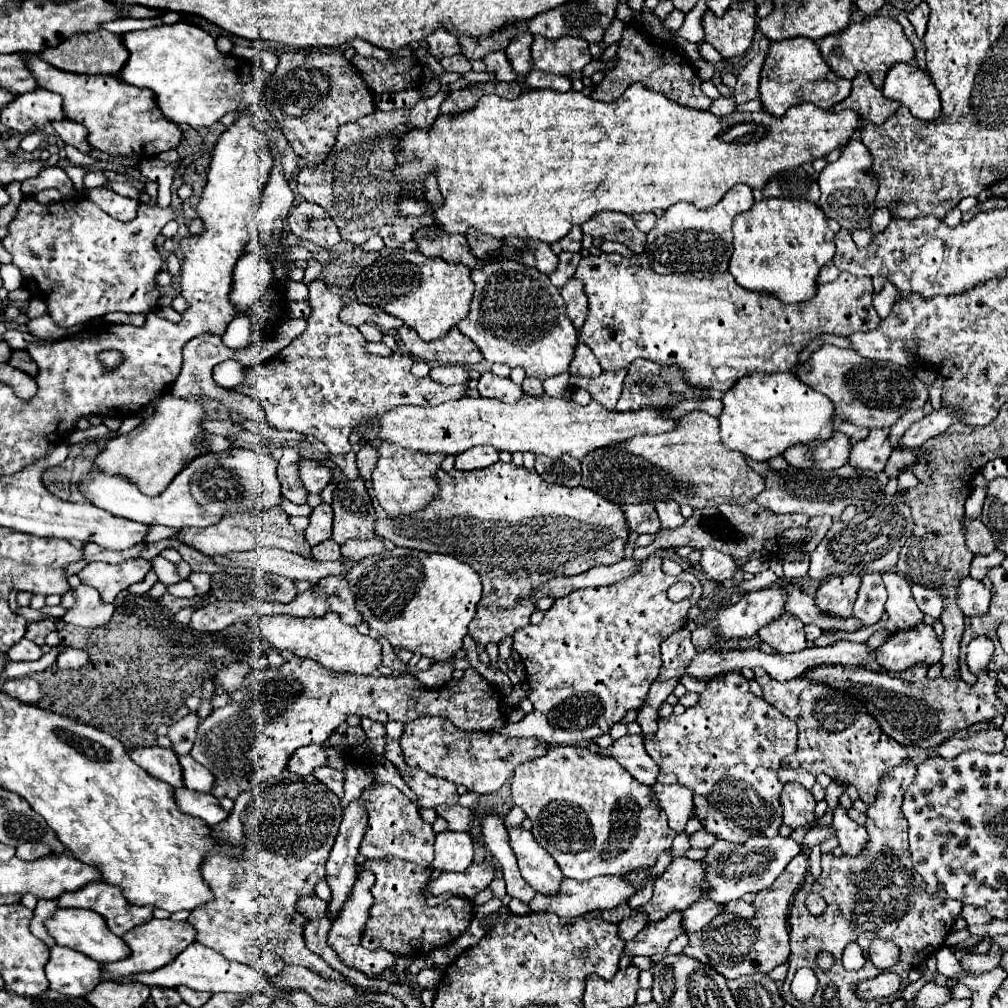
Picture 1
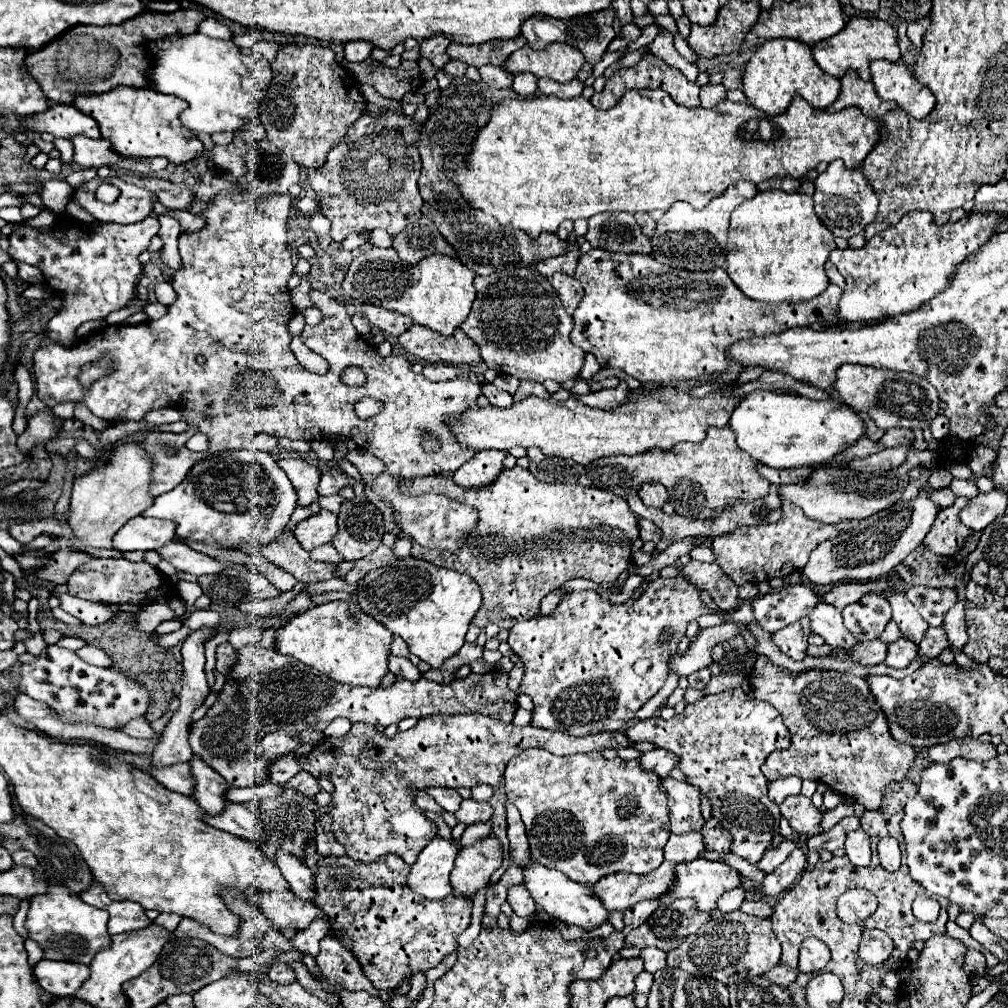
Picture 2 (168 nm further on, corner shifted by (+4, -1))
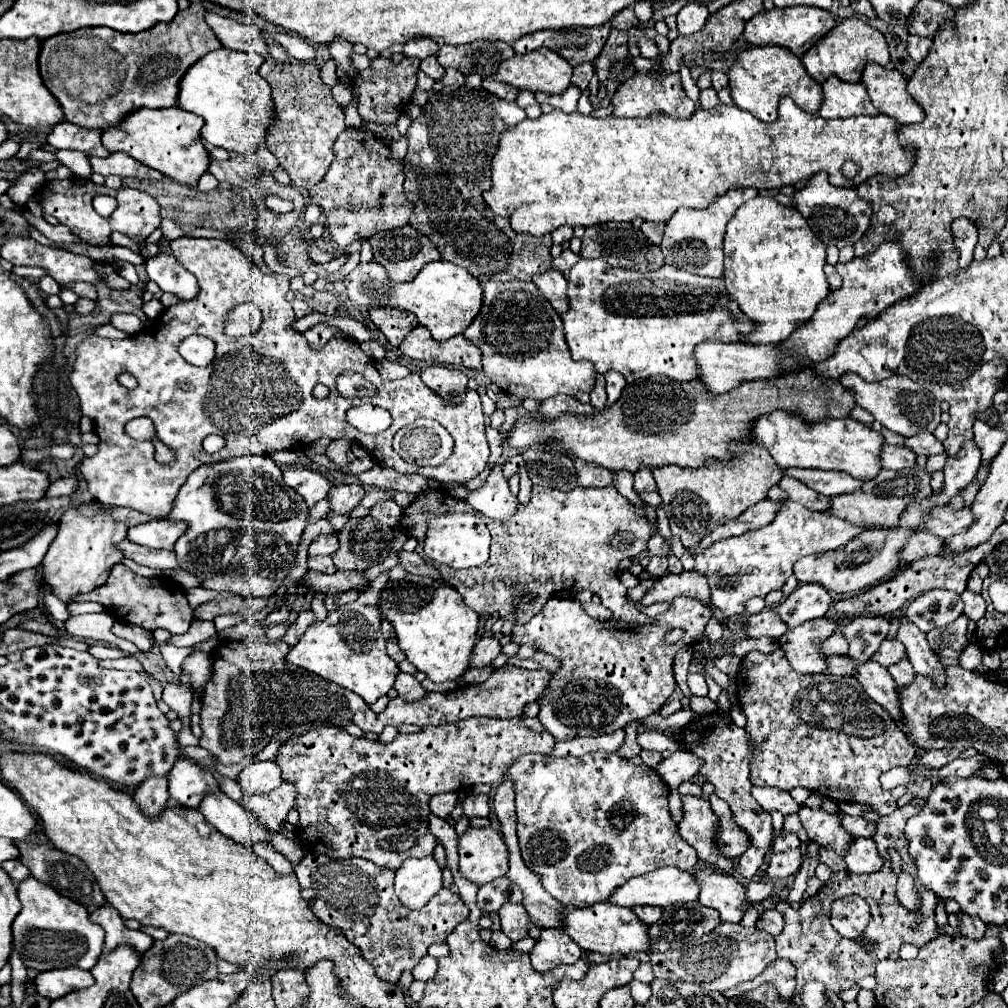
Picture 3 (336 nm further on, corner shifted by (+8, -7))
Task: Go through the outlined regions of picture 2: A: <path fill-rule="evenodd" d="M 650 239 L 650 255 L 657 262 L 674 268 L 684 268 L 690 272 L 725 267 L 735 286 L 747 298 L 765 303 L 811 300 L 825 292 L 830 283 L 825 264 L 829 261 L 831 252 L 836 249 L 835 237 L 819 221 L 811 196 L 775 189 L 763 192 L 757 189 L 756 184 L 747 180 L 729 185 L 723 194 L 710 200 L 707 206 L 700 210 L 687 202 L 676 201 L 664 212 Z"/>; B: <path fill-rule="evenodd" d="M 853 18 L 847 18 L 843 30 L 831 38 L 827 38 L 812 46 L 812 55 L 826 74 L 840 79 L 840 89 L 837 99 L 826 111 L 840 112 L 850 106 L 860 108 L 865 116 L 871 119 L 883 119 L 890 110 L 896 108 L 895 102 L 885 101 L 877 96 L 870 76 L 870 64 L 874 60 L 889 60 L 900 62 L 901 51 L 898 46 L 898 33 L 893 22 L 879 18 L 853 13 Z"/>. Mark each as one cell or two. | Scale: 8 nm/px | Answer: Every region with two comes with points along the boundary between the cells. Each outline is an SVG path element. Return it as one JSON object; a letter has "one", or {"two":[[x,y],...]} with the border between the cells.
{"A":{"two":[[760,191],[753,197],[743,201],[729,216],[725,244],[725,266]]},"B":{"two":[[840,79],[850,69],[863,80],[869,81]]}}

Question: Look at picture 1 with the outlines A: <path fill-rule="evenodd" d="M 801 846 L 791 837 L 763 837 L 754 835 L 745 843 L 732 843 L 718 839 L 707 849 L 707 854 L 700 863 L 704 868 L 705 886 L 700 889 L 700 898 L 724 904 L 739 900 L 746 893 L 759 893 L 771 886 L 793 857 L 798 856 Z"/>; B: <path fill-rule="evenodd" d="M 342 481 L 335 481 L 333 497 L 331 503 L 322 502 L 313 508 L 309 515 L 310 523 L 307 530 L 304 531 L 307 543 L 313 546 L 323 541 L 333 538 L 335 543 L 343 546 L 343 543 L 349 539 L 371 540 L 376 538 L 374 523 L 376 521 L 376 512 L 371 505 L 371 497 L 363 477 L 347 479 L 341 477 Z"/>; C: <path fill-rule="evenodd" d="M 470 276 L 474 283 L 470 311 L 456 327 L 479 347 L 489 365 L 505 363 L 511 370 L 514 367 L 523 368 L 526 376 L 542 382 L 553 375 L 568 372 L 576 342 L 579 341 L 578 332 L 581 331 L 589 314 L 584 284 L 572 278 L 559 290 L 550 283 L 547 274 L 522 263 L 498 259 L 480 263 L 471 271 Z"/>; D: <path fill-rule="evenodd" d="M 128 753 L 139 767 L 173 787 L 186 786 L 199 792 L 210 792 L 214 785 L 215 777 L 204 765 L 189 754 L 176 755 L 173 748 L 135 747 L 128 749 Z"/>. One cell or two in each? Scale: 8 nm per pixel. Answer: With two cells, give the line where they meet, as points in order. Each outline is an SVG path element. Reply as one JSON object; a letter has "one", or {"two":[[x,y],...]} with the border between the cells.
{"A":"one","B":{"two":[[330,503],[332,510],[332,537]]},"C":{"two":[[560,290],[566,315],[578,331]]},"D":{"two":[[177,755],[175,758],[178,761],[184,785]]}}

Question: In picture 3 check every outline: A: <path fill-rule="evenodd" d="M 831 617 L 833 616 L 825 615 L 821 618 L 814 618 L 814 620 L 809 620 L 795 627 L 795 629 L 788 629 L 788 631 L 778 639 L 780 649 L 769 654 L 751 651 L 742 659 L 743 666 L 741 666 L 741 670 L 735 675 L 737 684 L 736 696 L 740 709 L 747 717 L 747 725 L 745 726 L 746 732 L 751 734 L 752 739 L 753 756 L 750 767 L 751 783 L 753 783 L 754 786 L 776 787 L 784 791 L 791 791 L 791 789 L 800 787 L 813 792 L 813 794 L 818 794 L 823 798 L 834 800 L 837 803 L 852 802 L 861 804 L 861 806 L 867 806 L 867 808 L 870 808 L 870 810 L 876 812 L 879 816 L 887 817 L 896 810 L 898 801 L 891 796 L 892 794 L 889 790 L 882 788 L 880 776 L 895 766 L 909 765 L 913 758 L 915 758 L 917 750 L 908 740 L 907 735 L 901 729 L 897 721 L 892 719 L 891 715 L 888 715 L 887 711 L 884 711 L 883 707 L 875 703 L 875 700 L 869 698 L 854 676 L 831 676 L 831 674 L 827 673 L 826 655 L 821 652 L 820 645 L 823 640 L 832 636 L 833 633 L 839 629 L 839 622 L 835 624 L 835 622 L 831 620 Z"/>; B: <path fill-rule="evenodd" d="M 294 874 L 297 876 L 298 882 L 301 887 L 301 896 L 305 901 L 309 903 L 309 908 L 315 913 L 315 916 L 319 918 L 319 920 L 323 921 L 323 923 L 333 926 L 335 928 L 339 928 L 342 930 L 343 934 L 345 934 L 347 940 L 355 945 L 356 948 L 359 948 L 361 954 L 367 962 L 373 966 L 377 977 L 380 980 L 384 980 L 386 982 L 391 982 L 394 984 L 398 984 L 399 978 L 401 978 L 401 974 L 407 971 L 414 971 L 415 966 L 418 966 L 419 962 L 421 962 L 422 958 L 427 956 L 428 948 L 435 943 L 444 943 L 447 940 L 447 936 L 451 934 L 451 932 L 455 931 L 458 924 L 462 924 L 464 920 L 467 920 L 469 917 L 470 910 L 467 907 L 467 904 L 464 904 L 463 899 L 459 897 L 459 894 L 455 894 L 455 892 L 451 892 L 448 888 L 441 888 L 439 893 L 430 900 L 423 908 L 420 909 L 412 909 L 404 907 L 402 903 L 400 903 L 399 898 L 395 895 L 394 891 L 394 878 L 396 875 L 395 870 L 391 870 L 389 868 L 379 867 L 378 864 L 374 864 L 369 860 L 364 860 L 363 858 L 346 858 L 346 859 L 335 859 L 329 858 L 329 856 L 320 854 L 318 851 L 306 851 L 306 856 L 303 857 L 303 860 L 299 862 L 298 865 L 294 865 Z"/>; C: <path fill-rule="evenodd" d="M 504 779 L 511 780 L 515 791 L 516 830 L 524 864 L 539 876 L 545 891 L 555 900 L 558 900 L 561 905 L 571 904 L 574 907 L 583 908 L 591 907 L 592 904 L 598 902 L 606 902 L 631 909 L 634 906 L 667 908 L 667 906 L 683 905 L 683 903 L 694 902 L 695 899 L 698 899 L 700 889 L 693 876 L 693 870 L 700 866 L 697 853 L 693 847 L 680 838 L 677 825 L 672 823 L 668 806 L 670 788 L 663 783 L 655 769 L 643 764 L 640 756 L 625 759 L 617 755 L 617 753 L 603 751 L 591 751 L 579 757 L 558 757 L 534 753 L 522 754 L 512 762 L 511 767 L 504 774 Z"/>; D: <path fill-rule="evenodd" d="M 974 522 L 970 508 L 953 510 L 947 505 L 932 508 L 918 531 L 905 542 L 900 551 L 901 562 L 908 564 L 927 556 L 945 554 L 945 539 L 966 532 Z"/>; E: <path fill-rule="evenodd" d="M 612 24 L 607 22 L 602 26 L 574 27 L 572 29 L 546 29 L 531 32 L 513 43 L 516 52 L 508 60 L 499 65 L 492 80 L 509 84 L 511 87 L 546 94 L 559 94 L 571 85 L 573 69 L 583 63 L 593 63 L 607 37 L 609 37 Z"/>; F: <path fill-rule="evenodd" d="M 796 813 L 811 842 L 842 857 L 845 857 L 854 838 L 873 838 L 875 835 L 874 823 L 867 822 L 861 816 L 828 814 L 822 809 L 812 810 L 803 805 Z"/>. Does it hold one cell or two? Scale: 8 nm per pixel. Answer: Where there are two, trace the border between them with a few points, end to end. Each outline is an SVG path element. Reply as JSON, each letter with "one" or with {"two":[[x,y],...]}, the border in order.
{"A":{"two":[[780,648],[788,663],[798,672],[826,673]]},"B":"one","C":{"two":[[692,872],[675,865],[662,865],[648,873],[630,877],[616,888],[606,901]]},"D":{"two":[[918,531],[930,531],[944,539]]},"E":{"two":[[516,54],[527,53],[538,47],[546,46],[556,51],[573,67]]},"F":{"two":[[841,815],[839,823],[854,837]]}}

